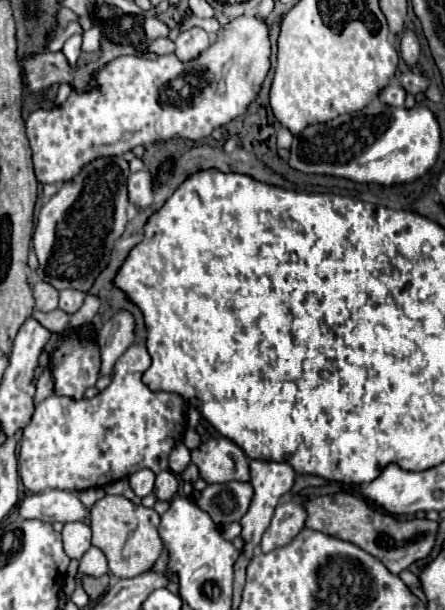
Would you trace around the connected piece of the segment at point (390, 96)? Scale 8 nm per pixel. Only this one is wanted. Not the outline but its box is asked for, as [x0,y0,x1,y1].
[379,80,407,106]

